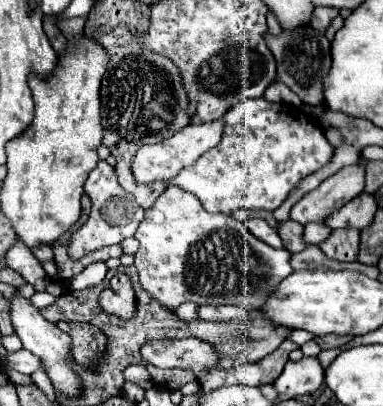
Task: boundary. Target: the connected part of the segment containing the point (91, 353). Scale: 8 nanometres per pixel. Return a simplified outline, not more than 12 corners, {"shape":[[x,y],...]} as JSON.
{"shape":[[57,322],[71,336],[79,364],[101,358],[107,338],[99,328],[79,322]]}

